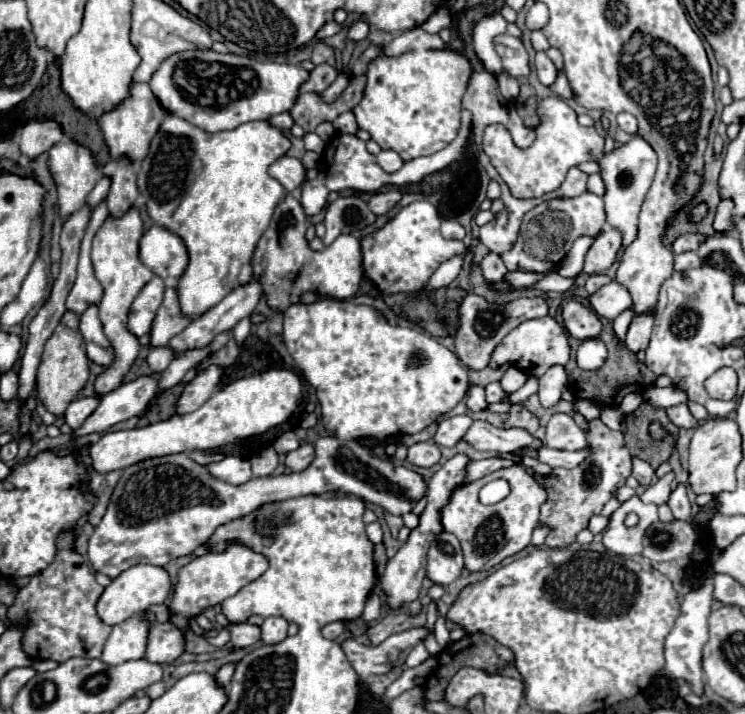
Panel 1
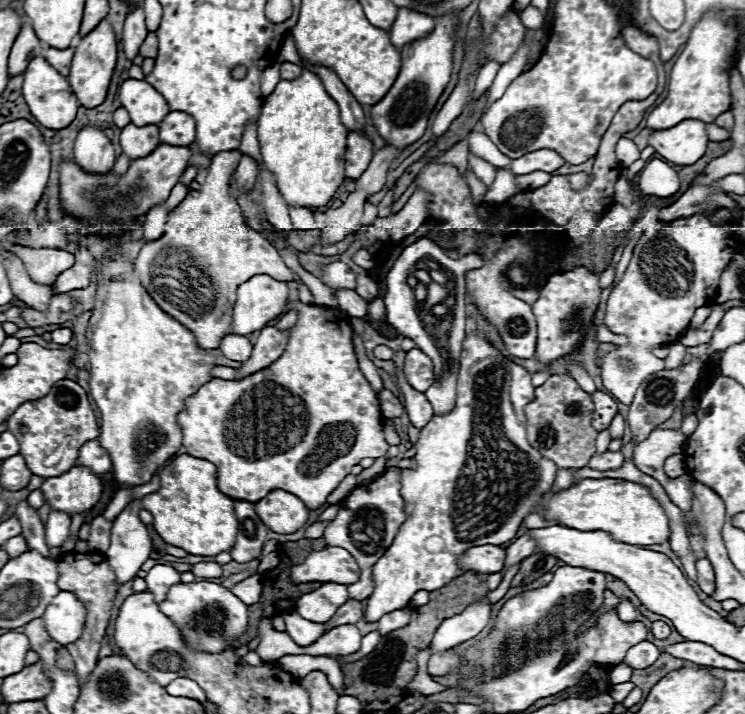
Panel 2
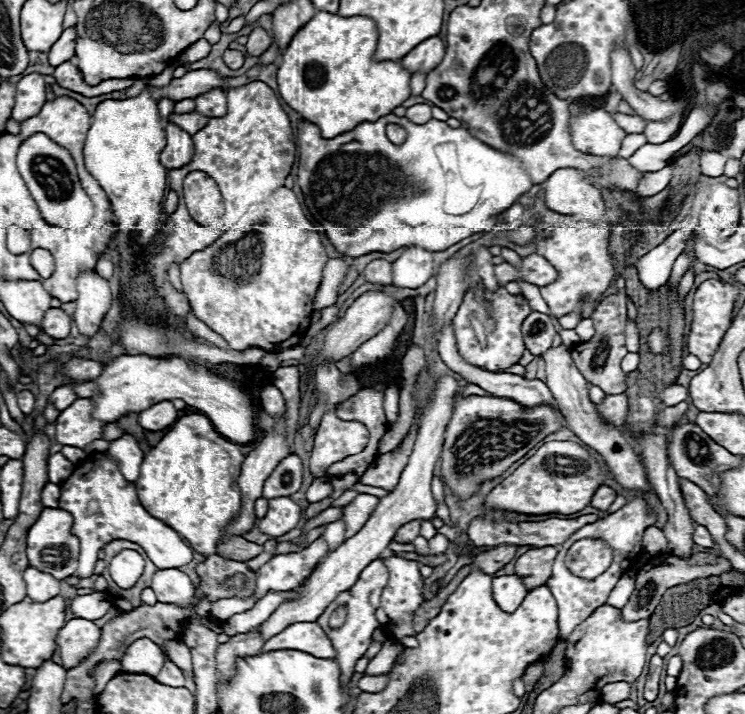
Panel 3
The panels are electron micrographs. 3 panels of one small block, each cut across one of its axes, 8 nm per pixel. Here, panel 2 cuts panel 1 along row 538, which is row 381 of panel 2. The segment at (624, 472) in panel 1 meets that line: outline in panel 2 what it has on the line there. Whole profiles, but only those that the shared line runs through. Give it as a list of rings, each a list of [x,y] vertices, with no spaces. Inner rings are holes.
[[[550,376],[542,386],[538,386],[534,390],[534,400],[530,404],[524,406],[524,414],[526,414],[526,436],[532,448],[536,448],[544,458],[552,460],[558,468],[582,468],[588,464],[588,460],[592,458],[592,454],[596,452],[596,436],[598,432],[592,428],[590,420],[592,420],[592,396],[586,394],[574,378],[570,376]]]

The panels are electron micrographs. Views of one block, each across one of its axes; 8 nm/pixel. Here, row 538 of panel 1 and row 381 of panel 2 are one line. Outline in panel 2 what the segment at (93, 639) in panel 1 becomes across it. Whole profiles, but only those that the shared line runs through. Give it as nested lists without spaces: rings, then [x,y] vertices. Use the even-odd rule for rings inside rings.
[[[58,380],[48,396],[34,402],[24,402],[6,420],[6,424],[20,444],[18,454],[26,460],[26,466],[34,476],[42,478],[60,476],[62,472],[68,472],[76,462],[78,448],[90,440],[96,440],[100,434],[86,390],[72,380]]]

